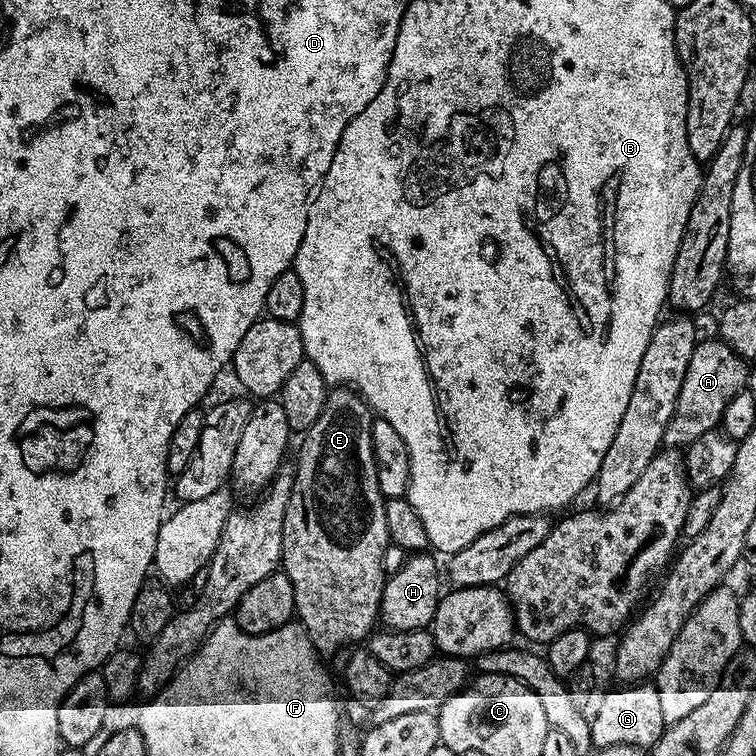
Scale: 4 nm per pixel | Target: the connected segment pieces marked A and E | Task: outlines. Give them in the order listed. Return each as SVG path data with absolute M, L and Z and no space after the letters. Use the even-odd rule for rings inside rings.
M701 339L696 345L694 354L690 354L690 366L686 366L686 376L674 406L672 420L664 431L665 445L680 450L693 444L698 437L713 431L721 423L724 410L730 398L745 391L748 380L748 368L743 356L739 356L734 349L729 348L723 340Z
M336 386L318 414L318 422L303 433L300 457L292 472L292 493L282 526L282 570L294 586L295 615L321 653L347 649L367 641L378 624L386 575L383 552L390 541L386 530L386 497L378 490L372 449L374 413L367 402L348 386Z

